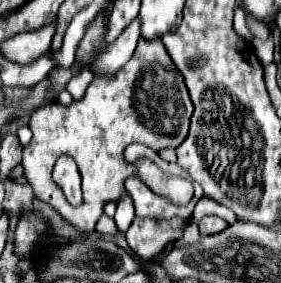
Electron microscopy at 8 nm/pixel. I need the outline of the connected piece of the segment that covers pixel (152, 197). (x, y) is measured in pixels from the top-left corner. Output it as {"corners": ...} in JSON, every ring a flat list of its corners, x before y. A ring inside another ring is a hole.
{"corners":[[129,177,125,181,125,189,129,191,129,195,135,201,135,215,153,217,153,219,171,219,173,215,179,215,185,219,191,217,195,203,203,195,203,189,199,187,199,183,193,183,193,187,195,187,193,199,187,205,177,205,177,203,169,201,167,197,161,197,161,195,149,191,149,187,139,177]]}

